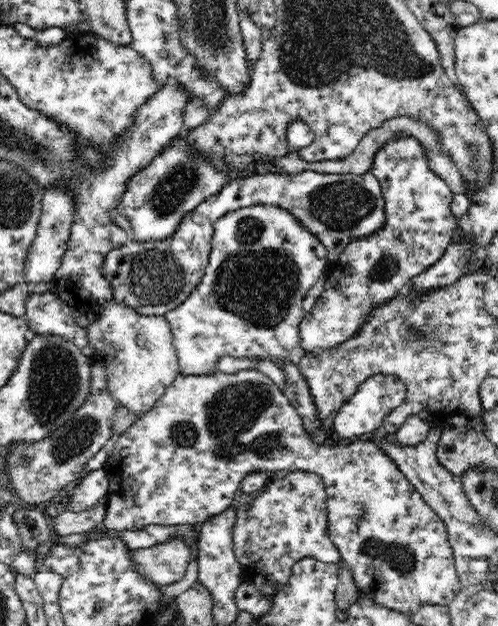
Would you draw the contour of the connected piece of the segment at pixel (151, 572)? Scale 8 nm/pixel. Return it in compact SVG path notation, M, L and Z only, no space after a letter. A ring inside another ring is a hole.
M175 537L175 539L169 539L169 541L159 543L159 545L153 547L131 550L128 557L134 563L136 573L140 573L146 581L150 581L157 587L165 587L169 583L175 583L183 578L191 555L196 553L197 549L190 548L186 543Z

